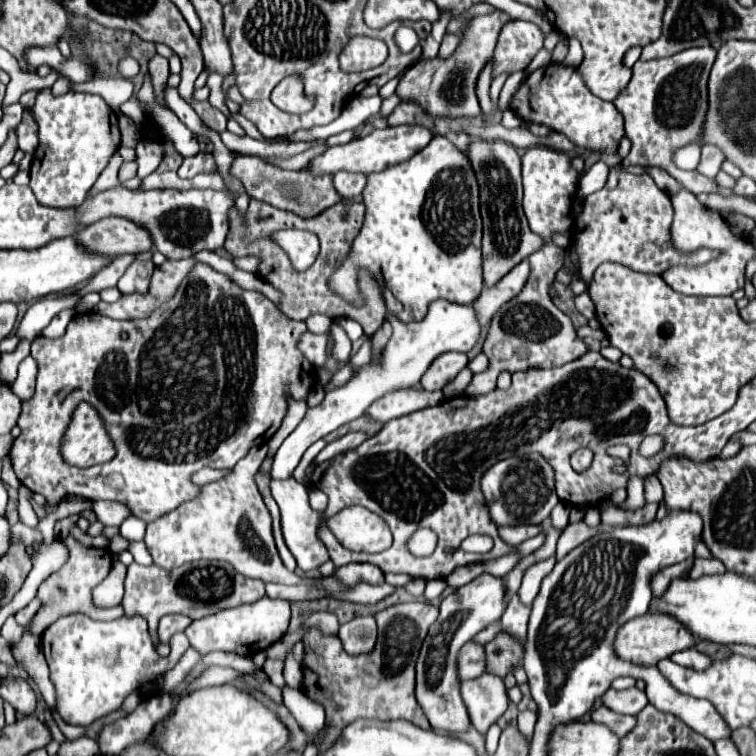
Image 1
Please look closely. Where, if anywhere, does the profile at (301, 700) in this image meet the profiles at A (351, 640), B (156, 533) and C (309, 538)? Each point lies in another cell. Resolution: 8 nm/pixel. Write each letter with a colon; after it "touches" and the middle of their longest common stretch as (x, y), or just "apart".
A: apart
B: apart
C: apart

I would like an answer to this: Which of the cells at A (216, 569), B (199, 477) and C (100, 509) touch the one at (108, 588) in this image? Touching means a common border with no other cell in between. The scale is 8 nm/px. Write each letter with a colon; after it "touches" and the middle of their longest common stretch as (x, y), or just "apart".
A: touches (123, 585)
B: apart
C: apart

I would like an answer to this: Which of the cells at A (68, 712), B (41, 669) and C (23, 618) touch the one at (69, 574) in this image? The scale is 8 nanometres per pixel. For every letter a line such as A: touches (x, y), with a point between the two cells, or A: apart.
A: touches (67, 615)
B: touches (32, 633)
C: touches (37, 611)

